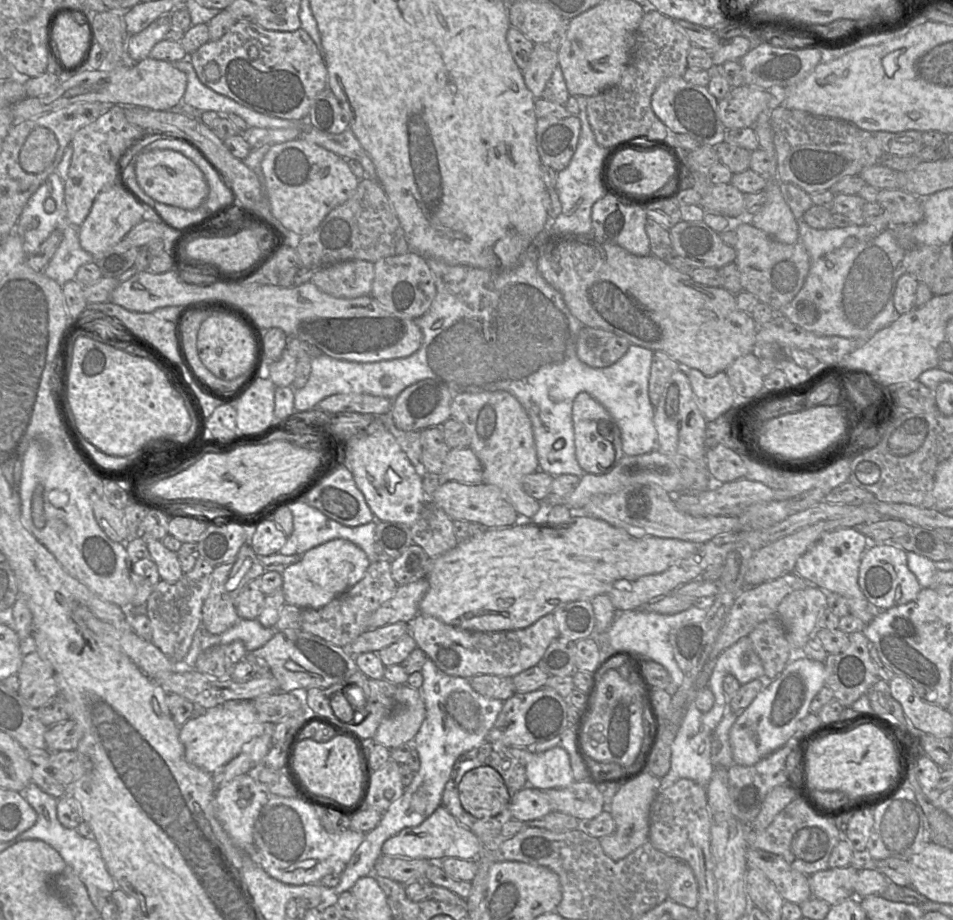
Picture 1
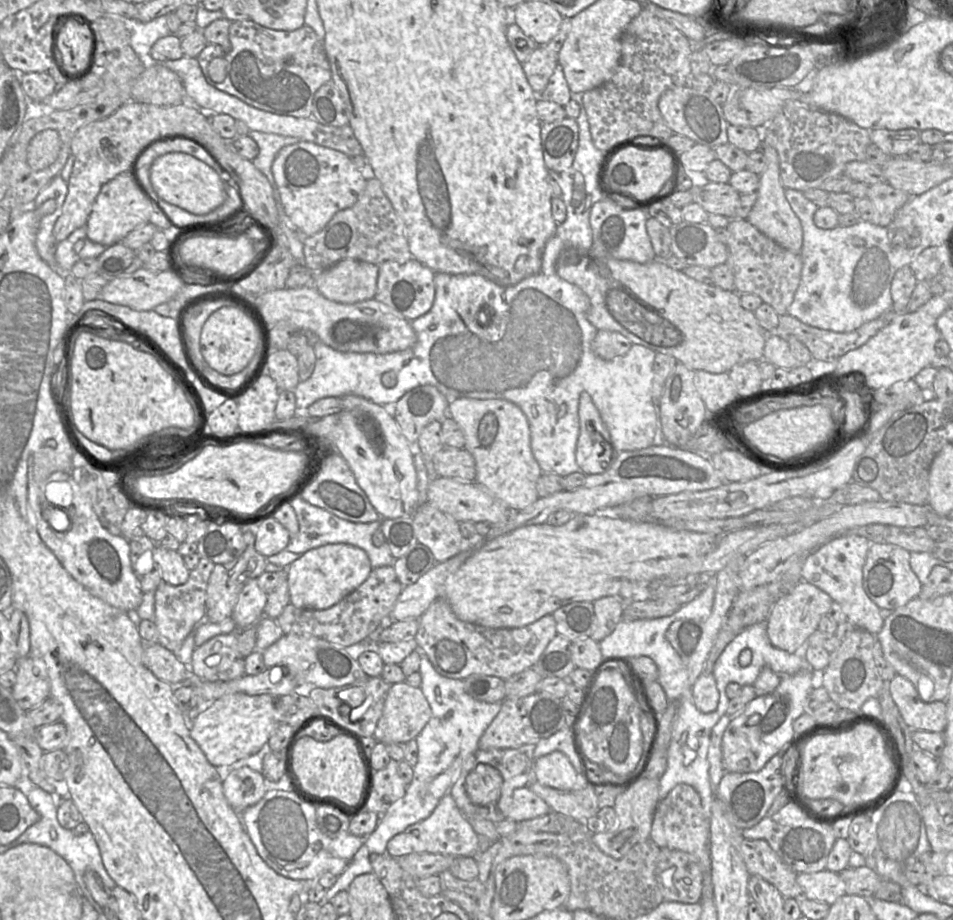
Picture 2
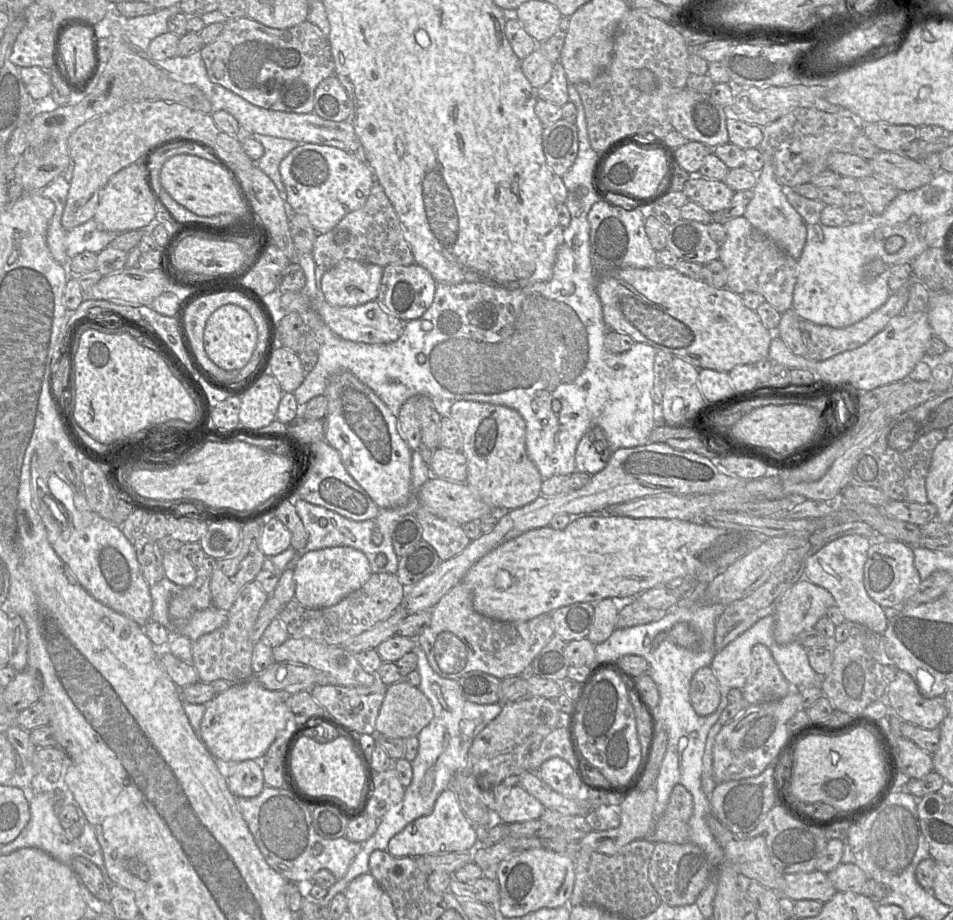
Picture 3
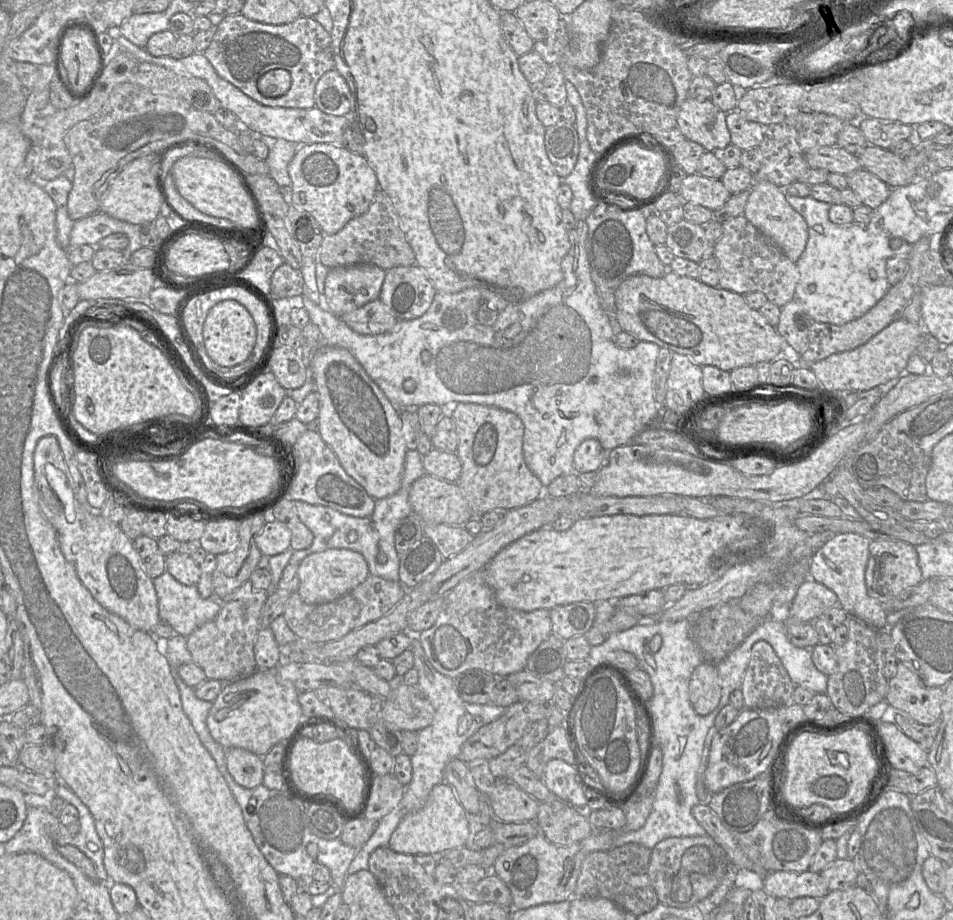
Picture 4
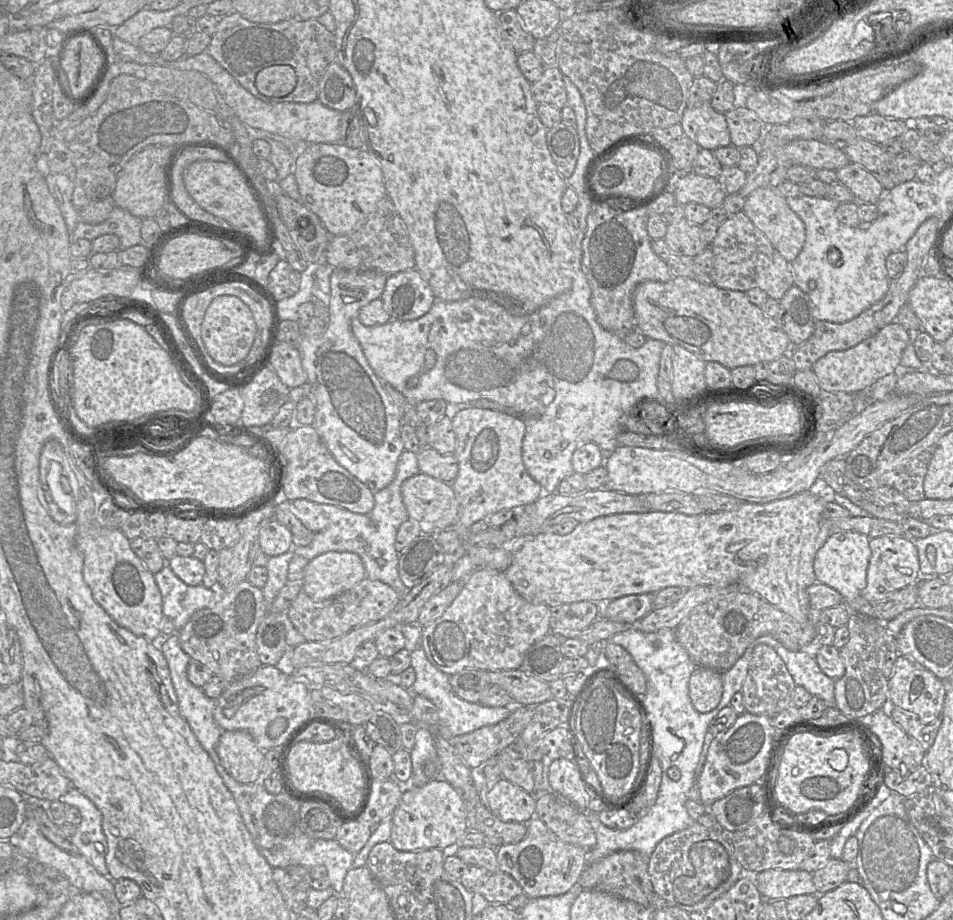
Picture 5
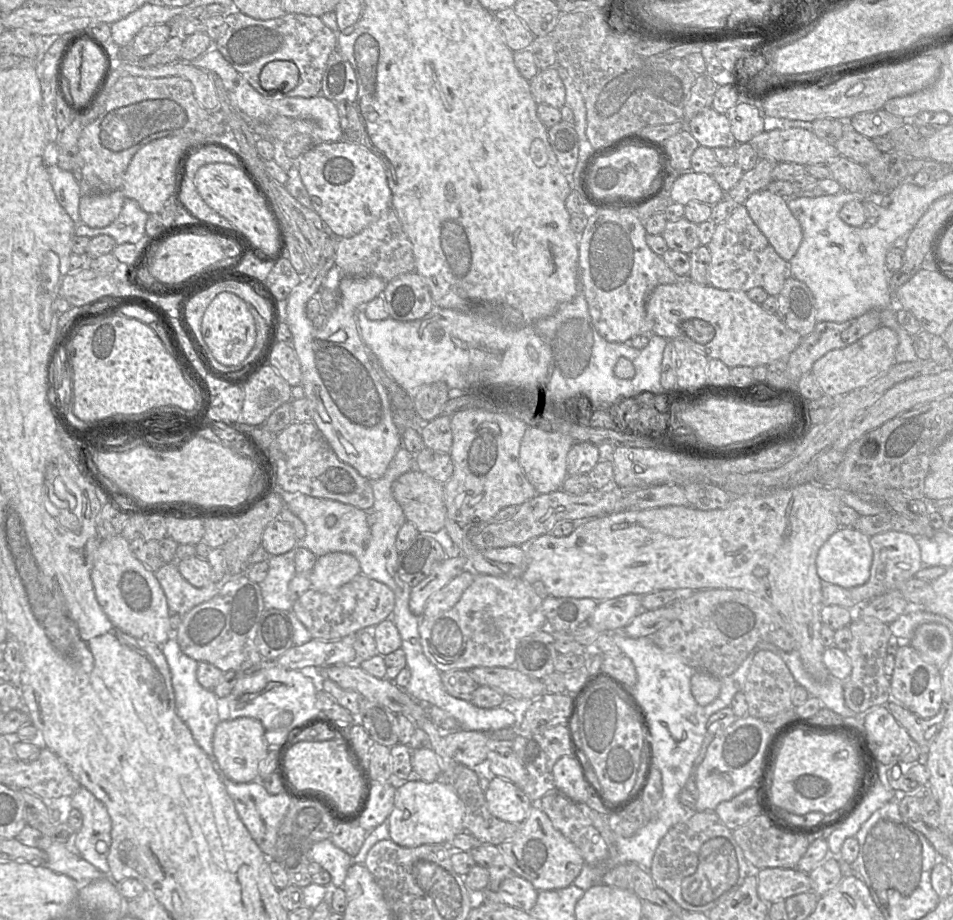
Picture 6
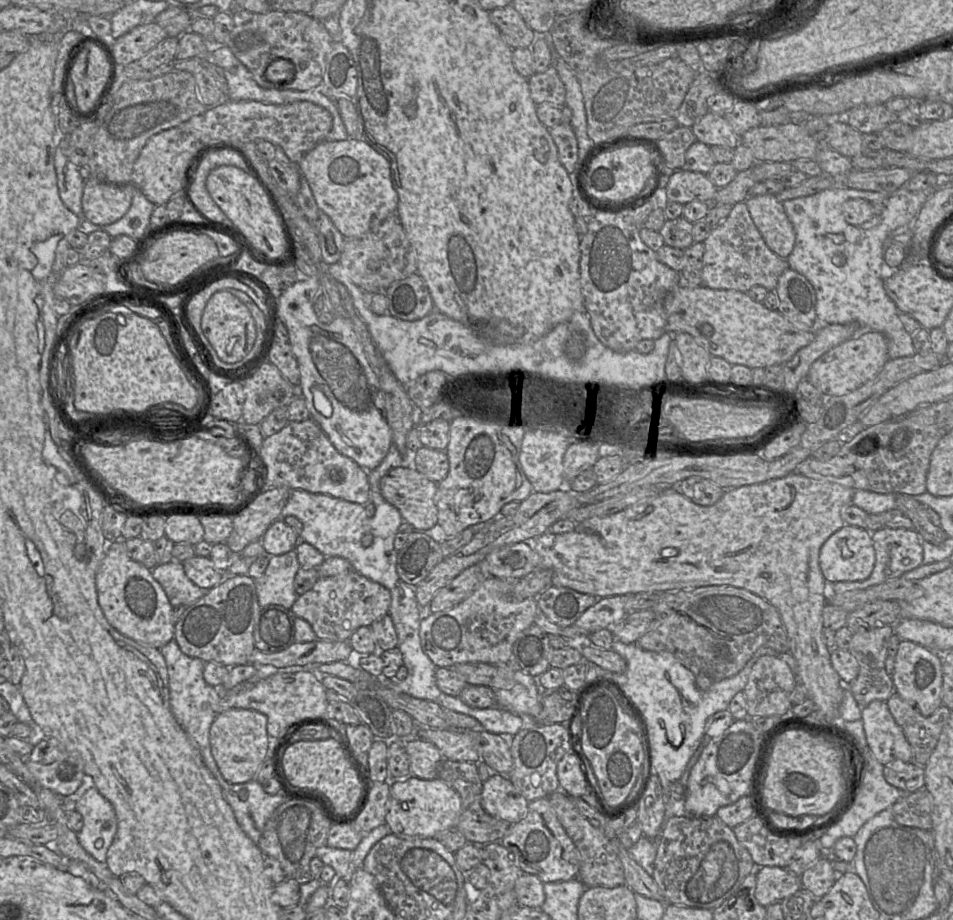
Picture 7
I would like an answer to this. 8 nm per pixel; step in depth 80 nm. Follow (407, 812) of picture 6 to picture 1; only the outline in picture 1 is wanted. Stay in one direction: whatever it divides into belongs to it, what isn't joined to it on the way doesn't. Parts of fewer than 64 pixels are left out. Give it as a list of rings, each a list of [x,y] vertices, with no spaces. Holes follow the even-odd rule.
[[[440,805],[418,826],[404,828],[398,834],[387,839],[382,845],[381,852],[383,855],[421,858],[440,863],[447,857],[477,861],[479,849],[479,838],[461,825],[443,805]]]

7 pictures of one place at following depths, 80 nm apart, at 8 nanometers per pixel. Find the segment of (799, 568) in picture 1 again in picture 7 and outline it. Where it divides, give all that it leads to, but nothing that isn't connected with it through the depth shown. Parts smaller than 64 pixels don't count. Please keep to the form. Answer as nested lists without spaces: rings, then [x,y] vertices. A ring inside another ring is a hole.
[[[844,525],[833,533],[824,542],[819,553],[820,569],[827,583],[867,579],[873,571],[875,559],[871,532],[862,527],[850,525]]]

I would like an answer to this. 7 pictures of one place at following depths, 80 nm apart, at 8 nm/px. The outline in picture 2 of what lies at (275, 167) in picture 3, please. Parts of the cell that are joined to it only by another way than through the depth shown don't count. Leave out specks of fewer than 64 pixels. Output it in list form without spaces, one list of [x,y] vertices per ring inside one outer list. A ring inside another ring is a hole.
[[[250,129],[248,136],[250,136],[259,147],[257,157],[252,160],[253,165],[266,176],[271,187],[278,188],[271,169],[273,161],[283,147],[296,144],[300,142],[301,139],[292,136],[264,133]]]

